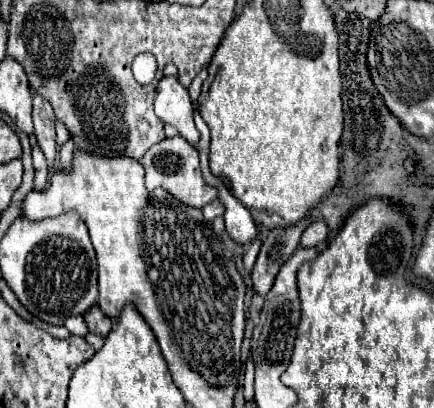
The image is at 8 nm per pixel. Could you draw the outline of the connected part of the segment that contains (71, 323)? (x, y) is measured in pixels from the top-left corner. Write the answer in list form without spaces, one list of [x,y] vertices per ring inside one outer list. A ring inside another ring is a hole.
[[[82,316],[68,318],[64,326],[70,330],[70,334],[76,334],[76,336],[86,336],[88,334],[88,326],[84,324],[84,318]]]

